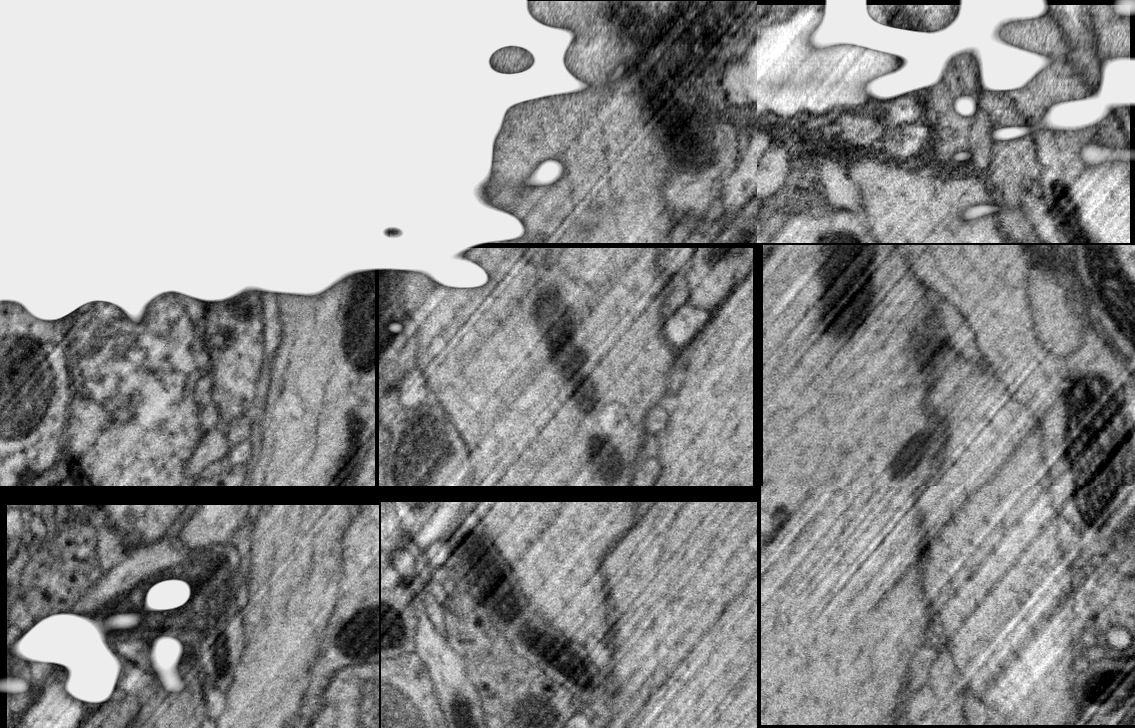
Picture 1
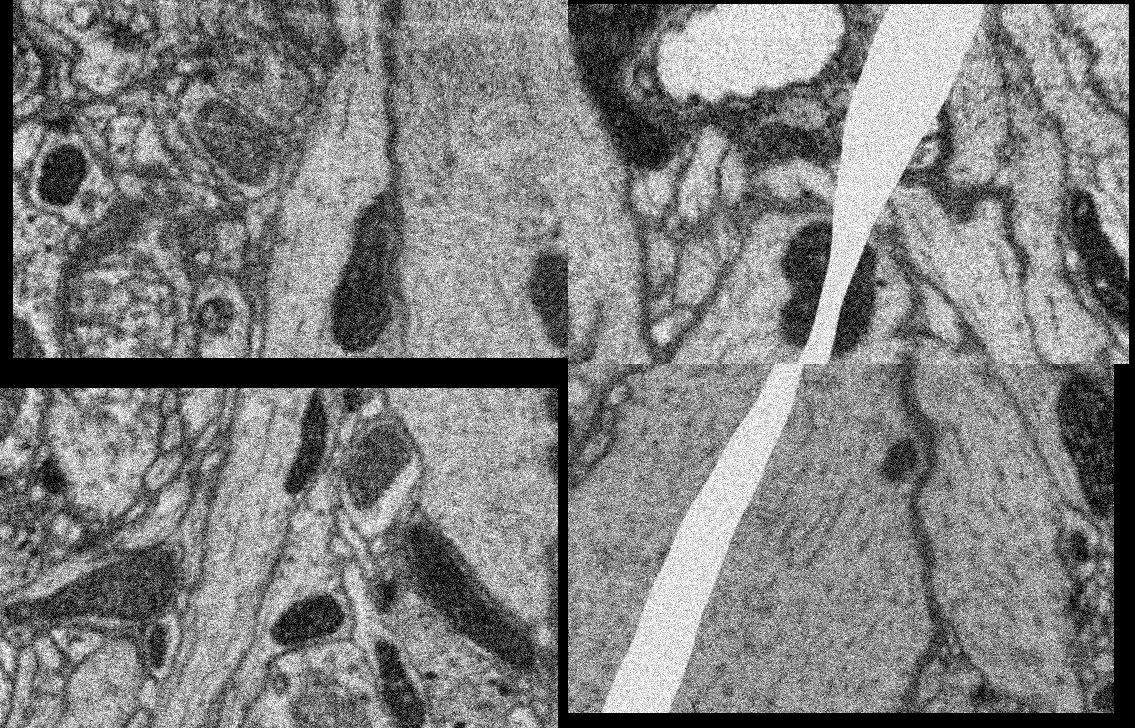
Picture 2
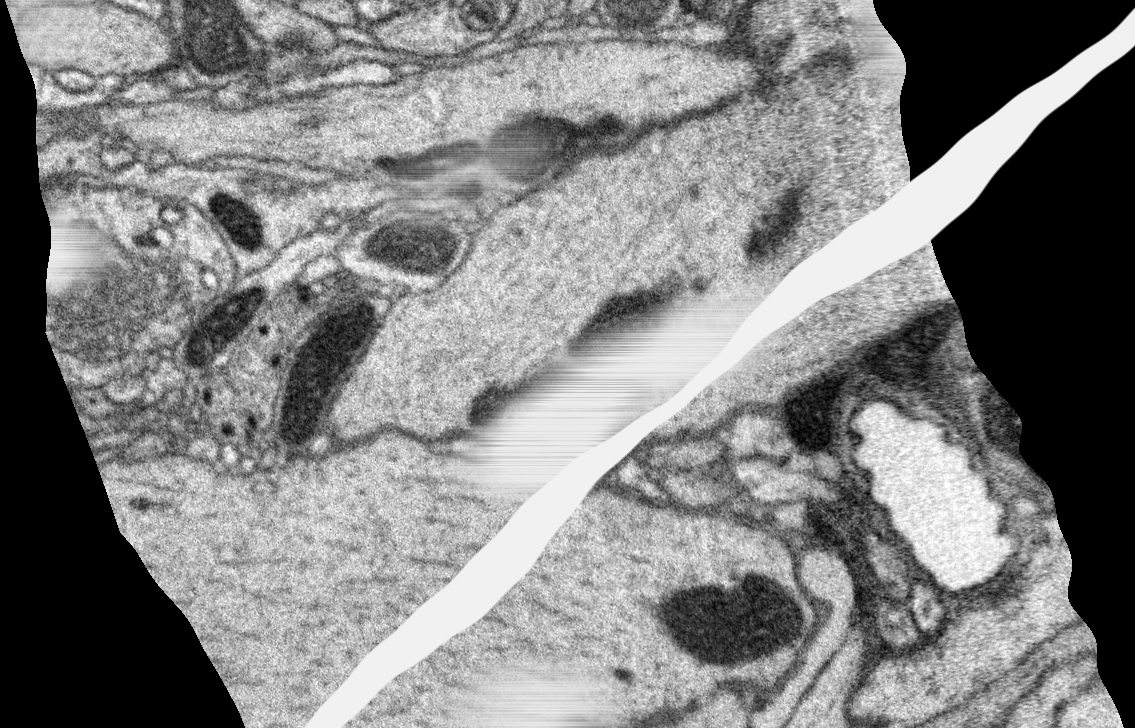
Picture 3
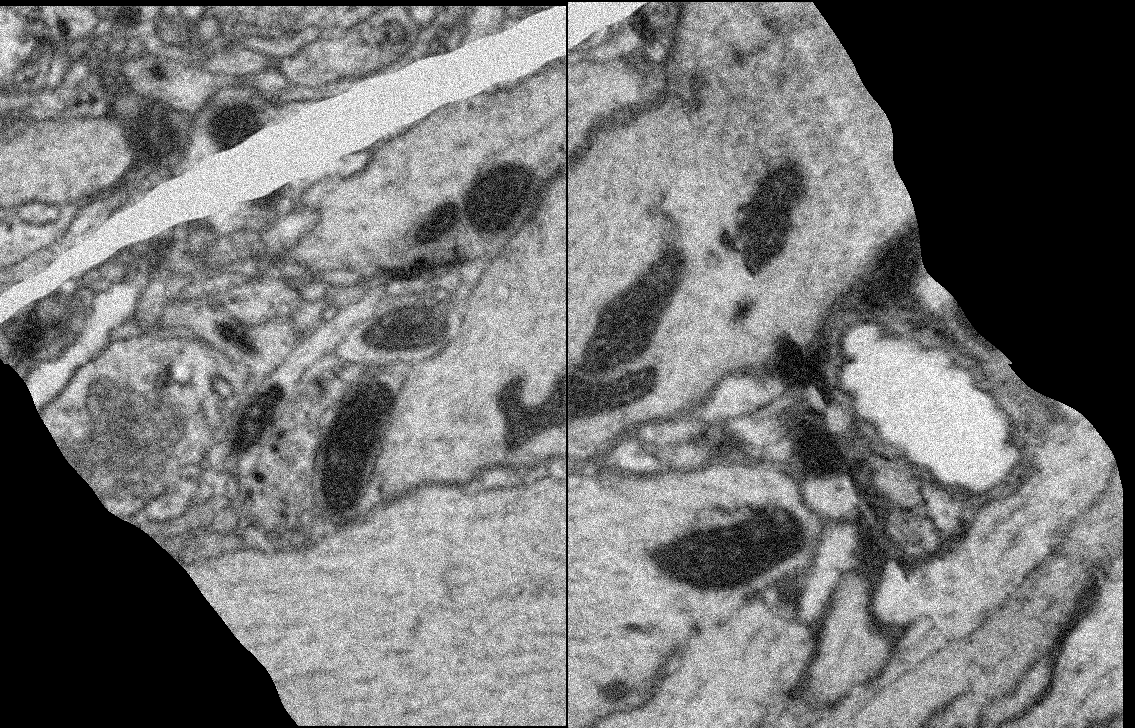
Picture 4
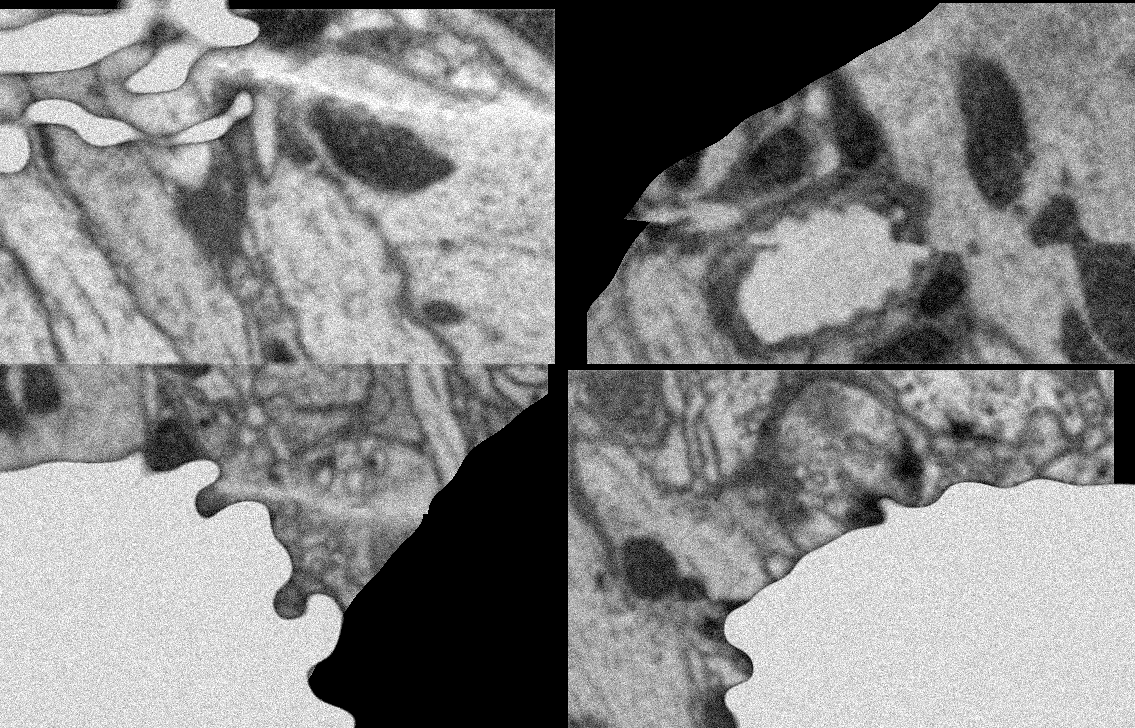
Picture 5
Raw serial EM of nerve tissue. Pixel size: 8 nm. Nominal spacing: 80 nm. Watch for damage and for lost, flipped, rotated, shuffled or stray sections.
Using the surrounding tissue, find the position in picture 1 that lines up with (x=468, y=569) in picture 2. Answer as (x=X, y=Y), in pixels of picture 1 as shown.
(x=522, y=579)

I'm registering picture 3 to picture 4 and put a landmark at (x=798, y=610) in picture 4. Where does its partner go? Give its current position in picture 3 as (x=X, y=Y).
(x=772, y=700)

